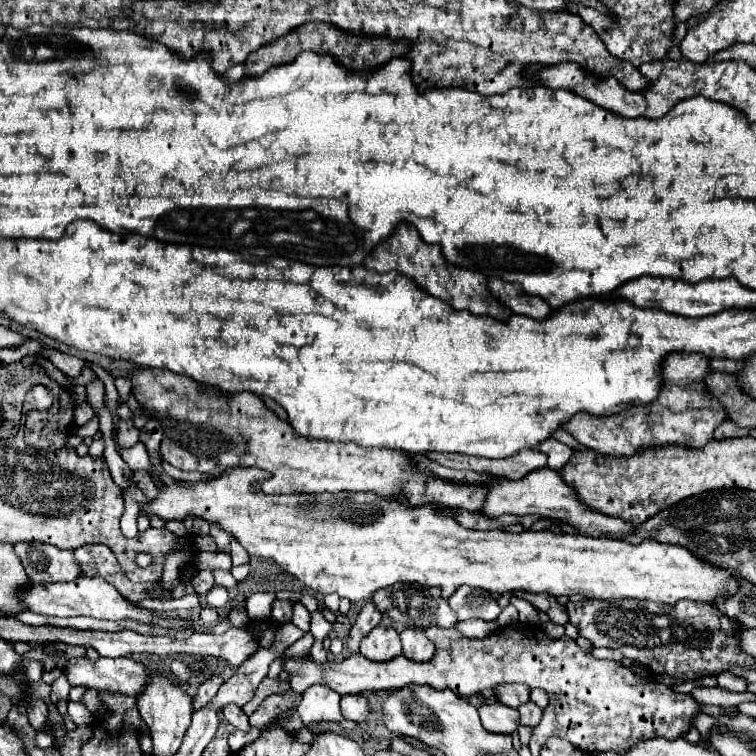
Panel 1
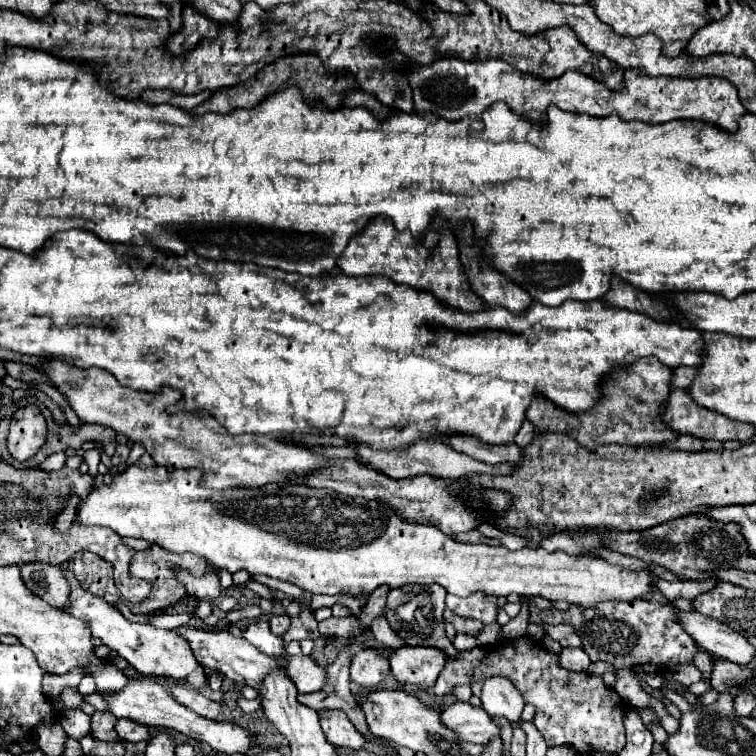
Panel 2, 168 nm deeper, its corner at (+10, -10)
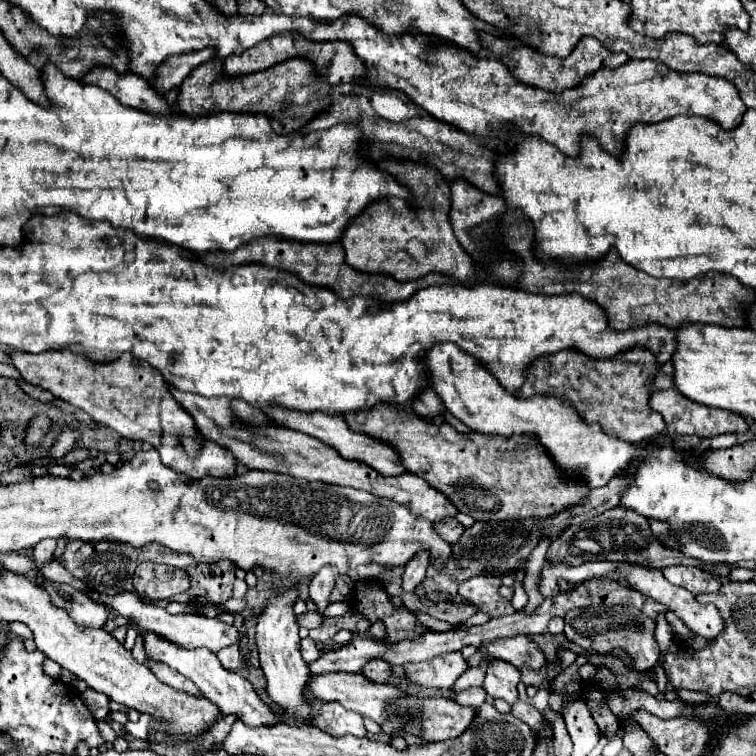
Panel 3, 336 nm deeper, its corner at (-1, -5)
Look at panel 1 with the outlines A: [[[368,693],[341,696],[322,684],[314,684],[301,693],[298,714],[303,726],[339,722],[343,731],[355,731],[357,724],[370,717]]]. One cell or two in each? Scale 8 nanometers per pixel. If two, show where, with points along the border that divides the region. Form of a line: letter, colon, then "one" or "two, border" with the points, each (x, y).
A: two, border (341, 696), (338, 702), (341, 715), (356, 724)

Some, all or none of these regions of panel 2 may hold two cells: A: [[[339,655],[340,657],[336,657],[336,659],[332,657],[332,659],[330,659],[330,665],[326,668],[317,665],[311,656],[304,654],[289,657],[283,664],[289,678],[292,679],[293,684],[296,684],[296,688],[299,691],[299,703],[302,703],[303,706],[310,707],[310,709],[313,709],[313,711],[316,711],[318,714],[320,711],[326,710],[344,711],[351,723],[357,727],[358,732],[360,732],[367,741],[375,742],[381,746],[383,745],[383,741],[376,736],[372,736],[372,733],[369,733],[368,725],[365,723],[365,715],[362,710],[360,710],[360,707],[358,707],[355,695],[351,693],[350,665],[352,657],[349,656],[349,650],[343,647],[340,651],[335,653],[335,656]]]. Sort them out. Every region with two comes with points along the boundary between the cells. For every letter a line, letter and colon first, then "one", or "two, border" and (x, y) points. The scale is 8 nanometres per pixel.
A: two, border (326, 668), (326, 681), (318, 690), (299, 694)

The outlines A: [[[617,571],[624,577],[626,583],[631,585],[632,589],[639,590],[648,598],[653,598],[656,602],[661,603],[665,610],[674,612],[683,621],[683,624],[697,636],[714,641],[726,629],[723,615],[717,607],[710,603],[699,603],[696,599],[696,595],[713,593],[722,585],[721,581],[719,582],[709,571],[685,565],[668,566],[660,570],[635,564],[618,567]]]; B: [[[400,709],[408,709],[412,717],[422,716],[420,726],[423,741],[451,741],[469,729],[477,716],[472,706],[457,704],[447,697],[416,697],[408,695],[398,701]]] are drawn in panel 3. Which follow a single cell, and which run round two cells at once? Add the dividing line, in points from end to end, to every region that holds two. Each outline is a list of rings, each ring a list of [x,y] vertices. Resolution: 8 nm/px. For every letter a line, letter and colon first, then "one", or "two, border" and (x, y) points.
A: two, border (661, 570), (662, 575), (667, 580), (685, 587), (695, 595)
B: one

